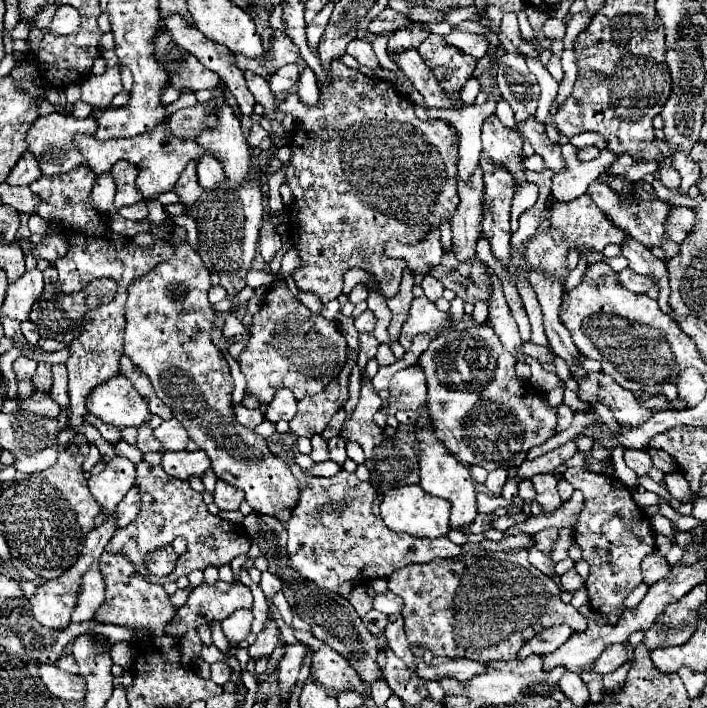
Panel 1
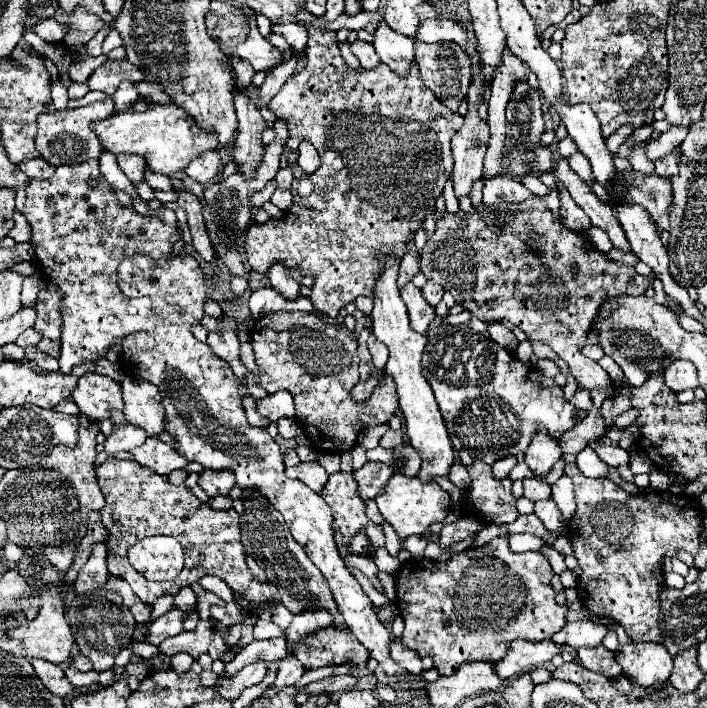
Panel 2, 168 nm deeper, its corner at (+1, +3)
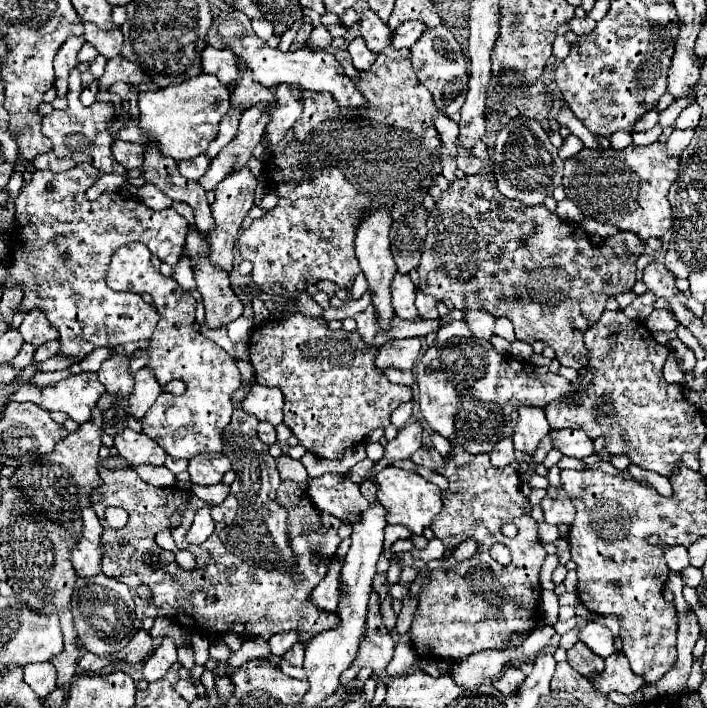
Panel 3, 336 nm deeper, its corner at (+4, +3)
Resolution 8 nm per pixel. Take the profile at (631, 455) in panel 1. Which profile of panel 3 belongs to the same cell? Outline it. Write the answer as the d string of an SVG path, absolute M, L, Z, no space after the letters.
M566 429L566 431L552 431L554 447L562 451L568 457L584 459L588 455L594 455L594 443L590 437L586 437L578 429Z

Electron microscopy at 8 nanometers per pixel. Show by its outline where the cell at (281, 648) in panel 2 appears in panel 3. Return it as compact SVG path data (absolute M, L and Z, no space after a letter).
M286 631L286 633L278 633L278 635L272 635L268 639L268 647L274 655L284 655L294 643L296 643L298 635L294 635L292 631Z

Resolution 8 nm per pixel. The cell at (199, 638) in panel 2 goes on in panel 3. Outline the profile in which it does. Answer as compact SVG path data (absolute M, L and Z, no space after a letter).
M182 645L178 647L178 661L186 667L186 669L192 669L194 667L194 651L192 651L192 645Z

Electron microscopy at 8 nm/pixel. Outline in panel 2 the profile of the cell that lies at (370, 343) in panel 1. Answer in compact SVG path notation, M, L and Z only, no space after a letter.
M369 335L369 339L367 339L367 347L369 347L371 355L373 355L373 365L375 365L377 369L383 369L385 363L387 363L387 355L389 355L385 343L381 343L381 341L377 341L373 335Z

